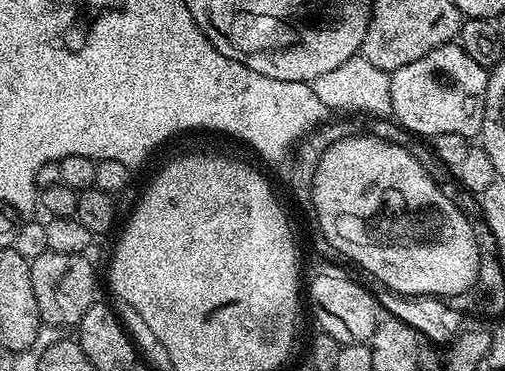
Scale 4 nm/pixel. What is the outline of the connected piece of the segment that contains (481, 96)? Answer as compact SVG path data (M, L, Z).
M461 46L432 48L420 60L412 60L412 64L404 64L404 68L390 74L393 117L414 136L456 132L473 139L482 129L489 79L487 67L476 64Z

